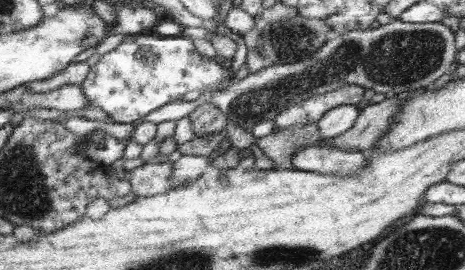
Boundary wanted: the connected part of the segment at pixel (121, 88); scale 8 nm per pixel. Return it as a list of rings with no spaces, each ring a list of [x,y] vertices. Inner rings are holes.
[[[154,32],[125,36],[120,46],[101,56],[100,60],[90,67],[86,79],[79,86],[90,105],[102,108],[110,120],[130,124],[169,102],[182,99],[186,92],[214,90],[214,87],[217,87],[214,84],[224,78],[230,82],[235,78],[235,74],[230,68],[216,64],[212,58],[198,54],[187,36],[165,37]],[[146,52],[152,52],[158,58],[148,62]]]

